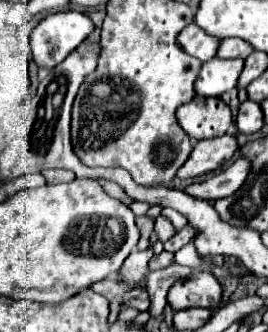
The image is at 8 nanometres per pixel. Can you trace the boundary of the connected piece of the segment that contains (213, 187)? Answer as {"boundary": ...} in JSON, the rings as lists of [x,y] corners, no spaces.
{"boundary":[[[240,156],[236,162],[232,162],[222,174],[216,174],[204,182],[196,182],[186,186],[184,192],[188,192],[194,198],[202,198],[202,200],[218,200],[218,198],[226,198],[232,196],[248,178],[250,174],[250,160]]]}

